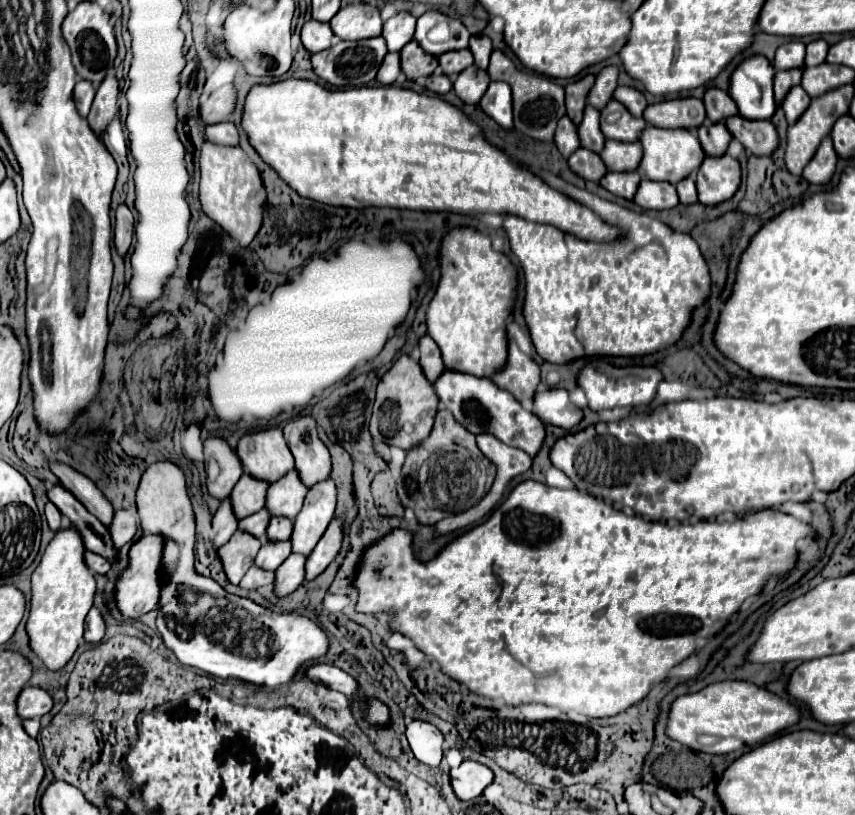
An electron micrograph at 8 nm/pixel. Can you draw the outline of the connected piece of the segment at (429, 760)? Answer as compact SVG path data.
M414 720L406 728L406 738L410 742L410 748L412 748L414 756L422 764L432 766L432 768L440 766L444 736L440 734L440 730L436 726L432 726L428 722L422 722L422 720Z

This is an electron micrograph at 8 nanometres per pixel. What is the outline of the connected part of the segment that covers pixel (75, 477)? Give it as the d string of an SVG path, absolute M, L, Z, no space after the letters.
M52 464L50 466L52 472L60 478L60 482L64 484L66 490L70 490L84 506L88 512L92 512L102 524L108 524L112 520L112 504L102 496L102 492L94 486L94 482L86 476L82 476L80 472L68 468L68 466L60 466L60 464Z

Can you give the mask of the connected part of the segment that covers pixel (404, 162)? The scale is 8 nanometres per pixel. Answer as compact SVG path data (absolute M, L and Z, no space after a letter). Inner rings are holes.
M288 78L272 84L254 84L250 88L242 110L242 130L258 156L274 168L292 190L322 204L344 208L390 206L462 214L516 214L532 222L560 226L564 232L596 242L608 242L608 238L612 240L618 234L616 228L600 222L590 208L556 192L530 170L520 168L506 154L490 146L474 122L438 96L426 96L396 86L328 90L312 80Z

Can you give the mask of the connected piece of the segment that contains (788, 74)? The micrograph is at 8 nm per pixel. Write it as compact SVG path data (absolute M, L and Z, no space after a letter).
M780 70L774 76L774 94L776 94L776 102L782 102L784 94L794 86L800 84L800 76L802 70Z

